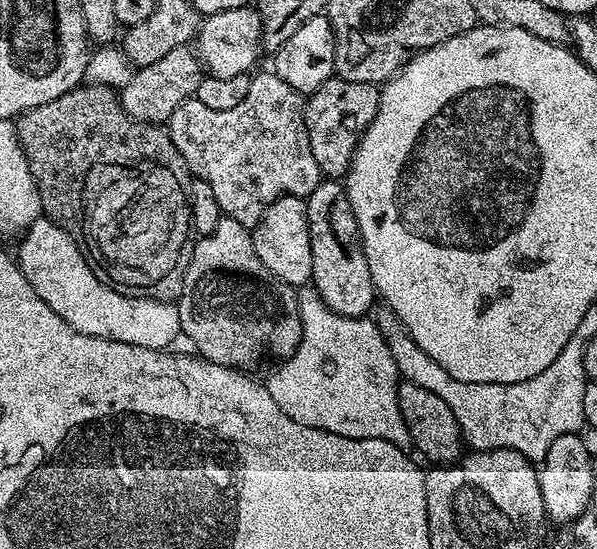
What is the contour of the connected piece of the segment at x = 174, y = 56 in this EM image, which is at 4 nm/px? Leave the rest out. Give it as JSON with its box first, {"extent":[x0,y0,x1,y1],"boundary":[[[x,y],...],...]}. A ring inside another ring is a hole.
{"extent":[118,47,202,125],"boundary":[[[181,47],[174,51],[169,51],[167,55],[162,55],[158,63],[139,66],[133,72],[132,78],[125,83],[118,93],[118,100],[128,117],[135,121],[148,121],[151,125],[158,125],[167,122],[168,116],[177,109],[179,105],[188,97],[193,96],[202,76],[202,66],[196,60],[196,54],[191,48]]]}

